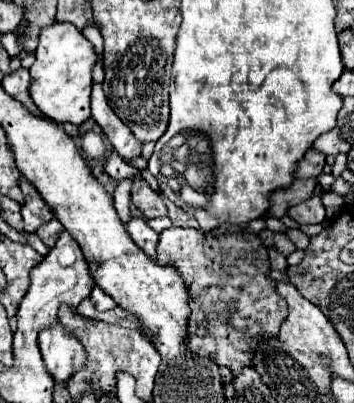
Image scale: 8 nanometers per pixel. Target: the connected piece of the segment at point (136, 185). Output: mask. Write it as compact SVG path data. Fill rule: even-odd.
M137 174L133 176L133 186L131 186L131 202L143 212L145 218L157 218L157 216L167 216L167 206L159 198L157 192L151 190L151 186Z

